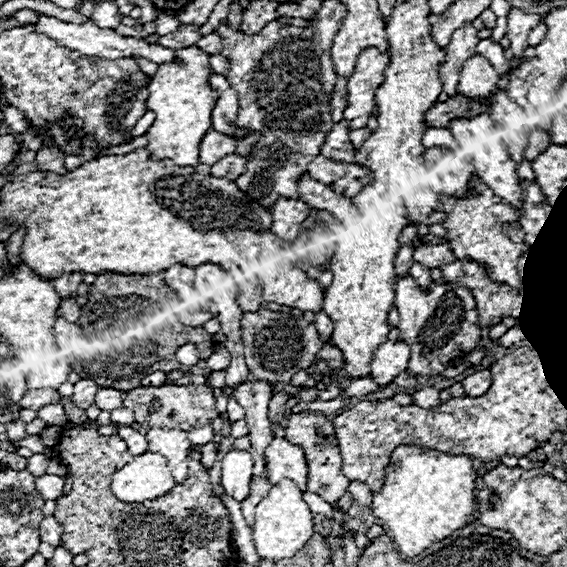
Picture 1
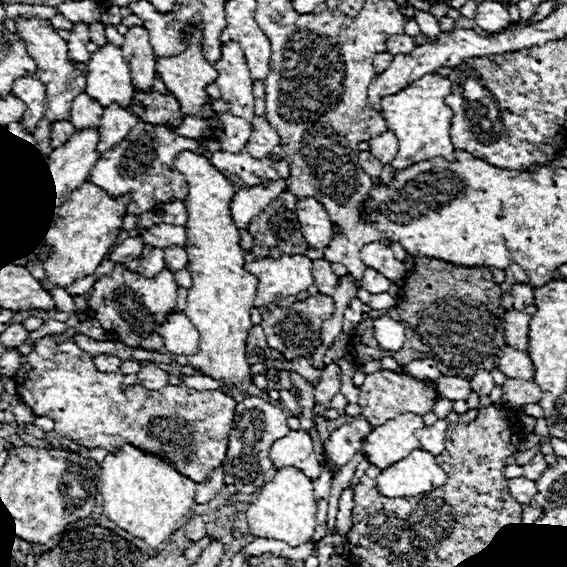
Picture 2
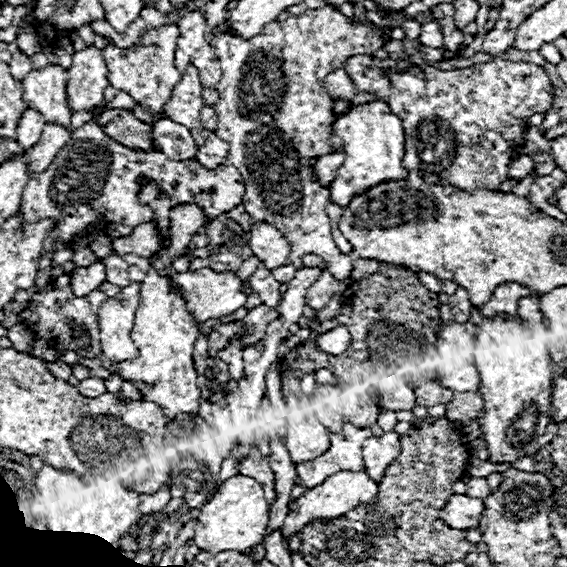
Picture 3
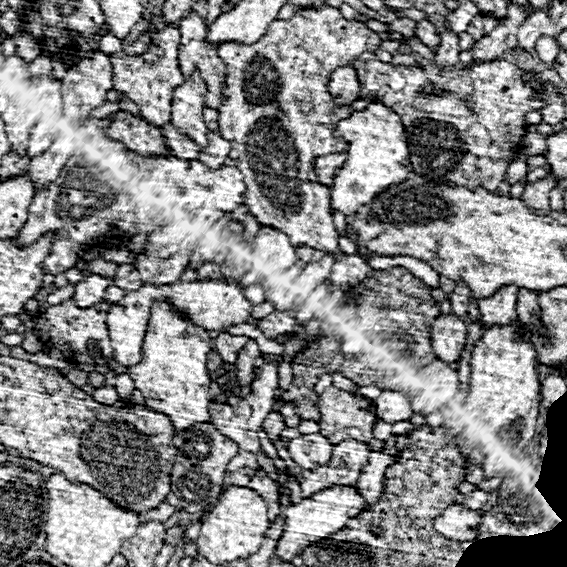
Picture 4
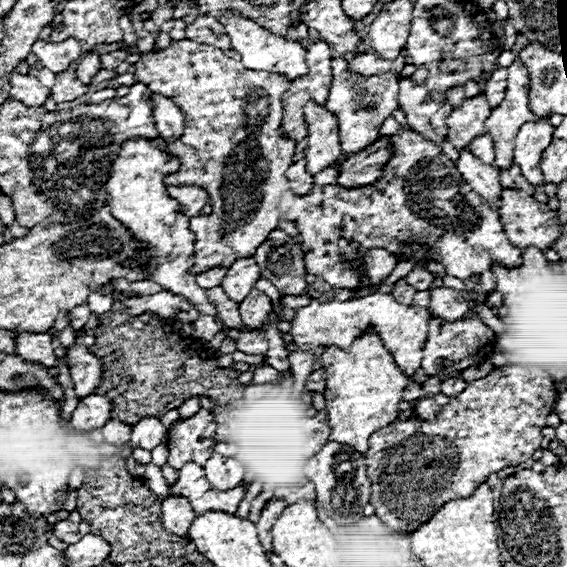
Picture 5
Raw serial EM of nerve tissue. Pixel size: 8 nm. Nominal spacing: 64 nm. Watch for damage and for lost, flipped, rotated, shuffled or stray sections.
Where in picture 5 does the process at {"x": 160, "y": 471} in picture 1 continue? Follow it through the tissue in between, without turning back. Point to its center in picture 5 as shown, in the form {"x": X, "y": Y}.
{"x": 231, "y": 545}

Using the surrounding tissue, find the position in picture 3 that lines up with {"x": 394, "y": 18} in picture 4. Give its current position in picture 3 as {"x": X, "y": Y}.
{"x": 393, "y": 20}

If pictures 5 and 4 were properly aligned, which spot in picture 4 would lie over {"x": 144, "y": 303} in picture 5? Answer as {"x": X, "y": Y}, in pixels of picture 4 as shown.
{"x": 376, "y": 271}

